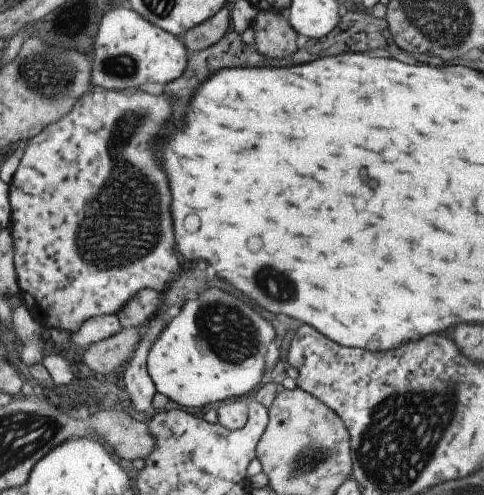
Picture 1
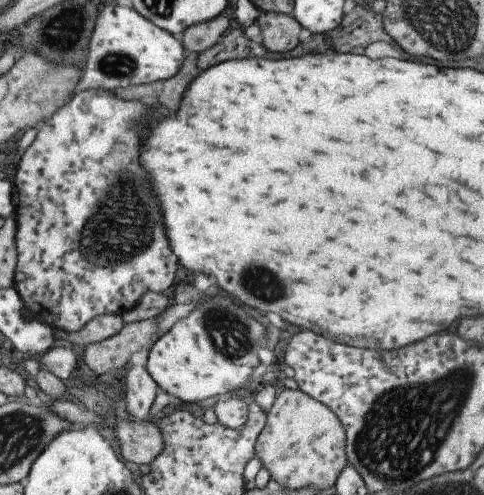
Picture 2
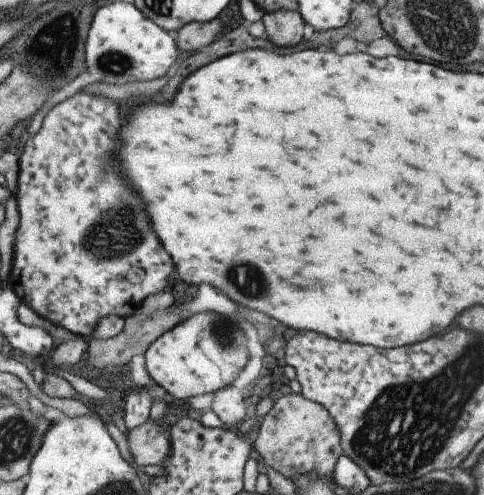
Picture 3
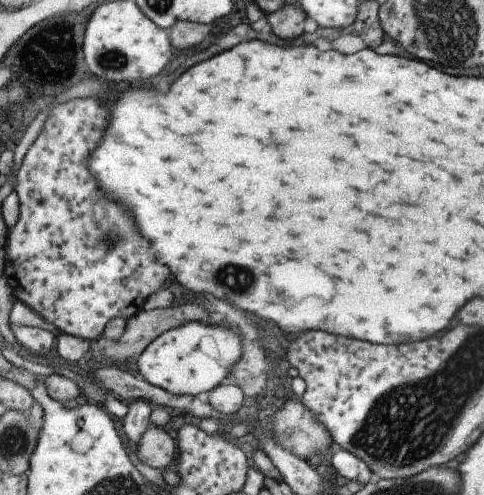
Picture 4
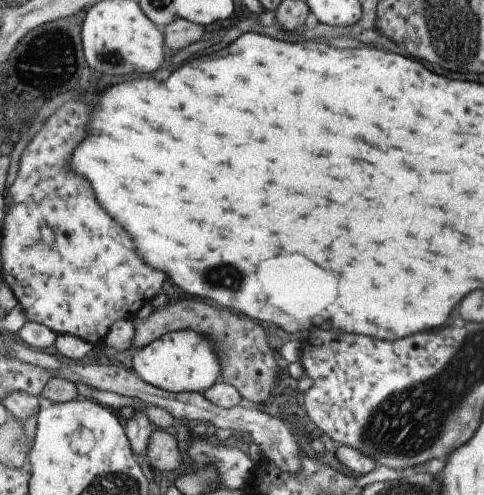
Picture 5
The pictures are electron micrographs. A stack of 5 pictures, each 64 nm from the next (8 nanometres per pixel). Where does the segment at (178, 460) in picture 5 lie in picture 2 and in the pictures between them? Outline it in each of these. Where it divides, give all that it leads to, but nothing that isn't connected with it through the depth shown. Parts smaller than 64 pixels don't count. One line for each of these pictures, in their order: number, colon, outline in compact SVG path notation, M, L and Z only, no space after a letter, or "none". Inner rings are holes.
2: M119 418L115 422L117 444L121 444L121 452L129 464L147 464L155 462L159 454L165 450L165 438L155 422L137 422L129 418Z
3: M153 420L125 432L129 442L129 452L133 462L139 468L145 466L163 466L163 462L171 454L171 436L165 428L155 424Z
4: M151 424L151 428L143 434L143 440L137 446L137 456L143 464L151 468L173 468L179 458L175 456L179 450L177 440L173 440L163 428Z

